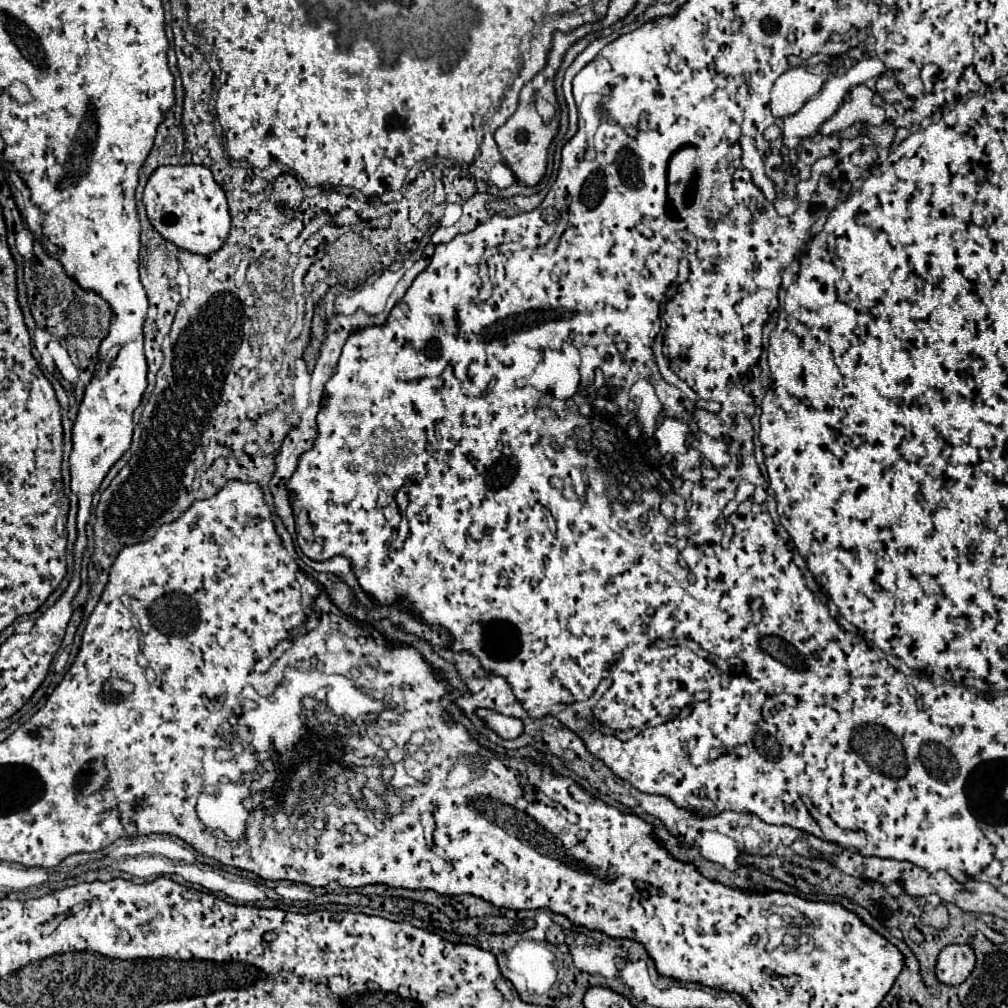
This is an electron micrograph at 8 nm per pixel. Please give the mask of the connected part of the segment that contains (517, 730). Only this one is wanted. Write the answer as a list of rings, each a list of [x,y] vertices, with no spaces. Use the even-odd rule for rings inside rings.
[[[498,715],[498,719],[484,719],[484,723],[486,723],[488,729],[498,733],[502,739],[516,739],[524,731],[522,721],[516,719],[516,717],[502,717],[502,715]]]

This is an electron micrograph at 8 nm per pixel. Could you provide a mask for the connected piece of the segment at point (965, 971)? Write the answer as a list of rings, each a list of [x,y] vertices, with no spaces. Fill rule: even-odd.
[[[948,945],[940,951],[936,963],[936,979],[944,985],[960,985],[972,973],[976,963],[974,951],[968,945]]]

